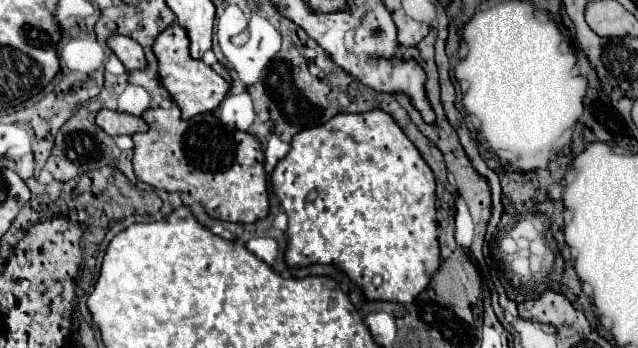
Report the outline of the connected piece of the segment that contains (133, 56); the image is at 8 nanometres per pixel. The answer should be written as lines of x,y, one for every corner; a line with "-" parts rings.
120,34
110,36
108,38
108,48
120,58
120,62
128,70
142,70
144,64
146,64
144,50
140,48
140,44
136,44
136,40
132,40
128,36
120,36

